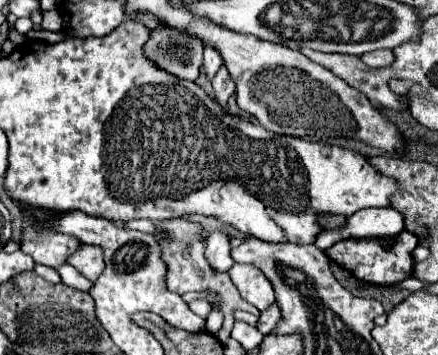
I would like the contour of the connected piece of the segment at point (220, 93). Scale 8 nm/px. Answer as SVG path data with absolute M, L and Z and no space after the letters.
M221 66L221 68L217 70L217 74L213 76L211 84L213 84L213 90L215 90L215 100L217 100L223 108L227 108L227 100L229 100L229 96L235 92L235 84L233 84L233 80L231 80L231 76L229 76L229 72L227 72L225 66Z

